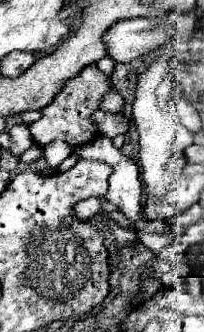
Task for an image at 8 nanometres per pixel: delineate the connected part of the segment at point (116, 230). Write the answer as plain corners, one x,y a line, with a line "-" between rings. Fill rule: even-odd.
109,221
109,227
111,227
111,233
113,233
113,237
115,237
115,241
117,241
117,245
119,245
119,247
123,247
123,245
129,245
129,243
135,243
135,241
137,241
137,233
135,233
135,231
123,229
123,227
119,227
119,225
117,225
117,223
113,223
113,221

